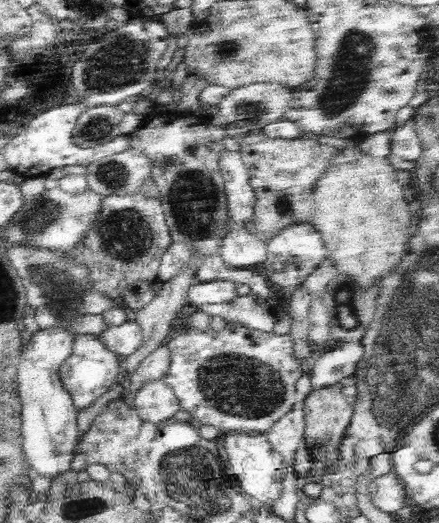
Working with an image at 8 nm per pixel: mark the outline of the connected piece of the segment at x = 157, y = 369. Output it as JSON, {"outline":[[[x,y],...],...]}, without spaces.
{"outline":[[[159,346],[149,357],[146,357],[138,369],[131,375],[130,392],[133,394],[147,382],[163,380],[164,373],[171,365],[170,352],[165,346]]]}

